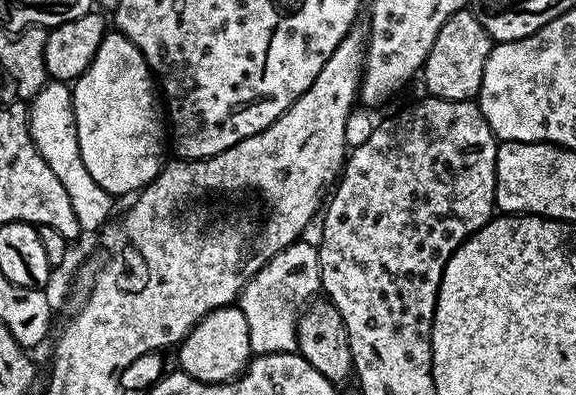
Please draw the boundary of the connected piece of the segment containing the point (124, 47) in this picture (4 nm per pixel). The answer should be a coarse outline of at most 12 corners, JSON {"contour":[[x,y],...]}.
{"contour":[[106,32],[71,92],[79,155],[110,195],[163,168],[139,47]]}

